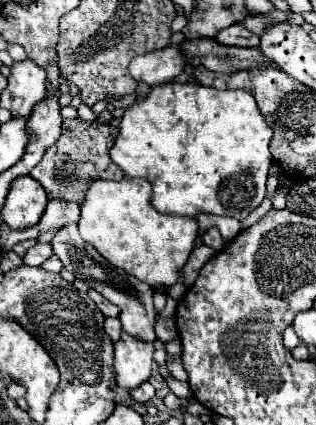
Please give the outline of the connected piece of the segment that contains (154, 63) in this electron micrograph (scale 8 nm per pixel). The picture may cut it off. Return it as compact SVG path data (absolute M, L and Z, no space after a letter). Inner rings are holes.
M168 46L164 50L154 50L150 54L134 56L128 72L136 82L144 82L148 86L172 82L184 70L184 56L178 46Z

